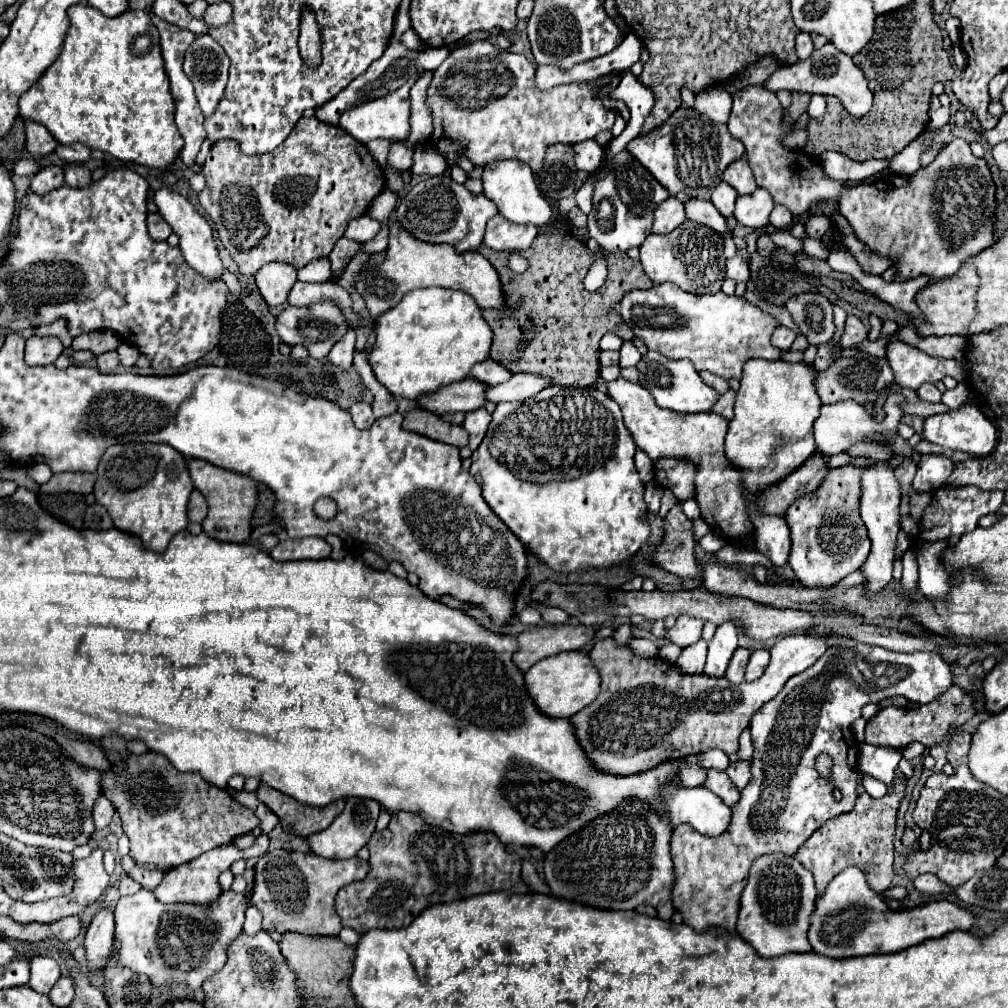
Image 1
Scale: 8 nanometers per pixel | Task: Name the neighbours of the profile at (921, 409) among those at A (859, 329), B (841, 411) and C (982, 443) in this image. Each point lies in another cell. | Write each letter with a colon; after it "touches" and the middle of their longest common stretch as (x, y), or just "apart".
A: apart
B: touches (904, 399)
C: touches (937, 413)

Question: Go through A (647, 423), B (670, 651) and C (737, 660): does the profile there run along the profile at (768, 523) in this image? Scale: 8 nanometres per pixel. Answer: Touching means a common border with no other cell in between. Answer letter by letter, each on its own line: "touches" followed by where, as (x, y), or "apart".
A: touches (751, 519)
B: apart
C: apart

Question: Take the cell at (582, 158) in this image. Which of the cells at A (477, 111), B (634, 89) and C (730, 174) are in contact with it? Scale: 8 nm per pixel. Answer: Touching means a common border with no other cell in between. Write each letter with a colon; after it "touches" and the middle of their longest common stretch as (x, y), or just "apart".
A: touches (583, 140)
B: touches (604, 156)
C: apart

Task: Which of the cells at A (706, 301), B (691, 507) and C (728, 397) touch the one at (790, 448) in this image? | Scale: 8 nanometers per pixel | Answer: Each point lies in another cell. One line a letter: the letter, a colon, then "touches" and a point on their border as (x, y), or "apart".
A: touches (760, 358)
B: apart
C: touches (733, 406)

